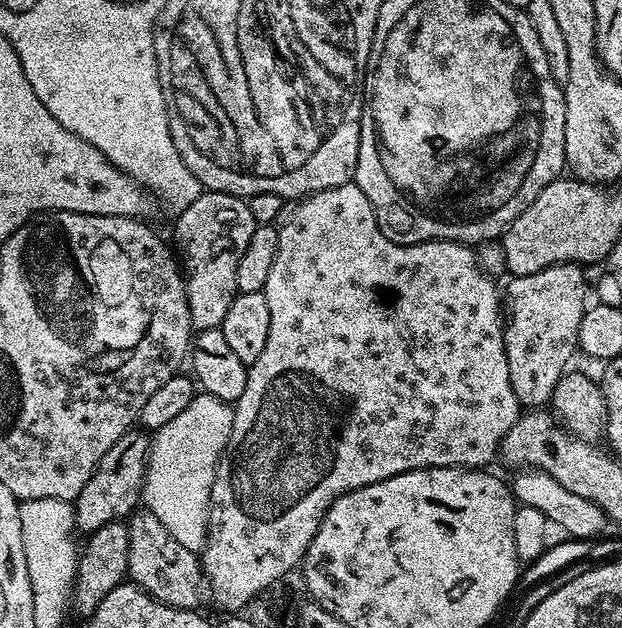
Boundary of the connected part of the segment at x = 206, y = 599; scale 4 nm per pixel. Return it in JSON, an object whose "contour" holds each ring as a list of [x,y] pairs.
{"contour":[[[148,510],[134,511],[128,517],[127,523],[129,537],[131,538],[128,579],[130,581],[134,580],[141,587],[138,589],[144,595],[153,597],[160,604],[166,604],[172,608],[204,609],[204,604],[208,605],[210,603],[211,593],[205,572],[201,568],[198,553],[187,550],[187,546],[182,546],[180,542],[175,542],[175,538],[171,538],[171,534],[167,534],[167,529],[163,526],[163,522],[159,522],[159,518],[155,518],[155,514],[151,514]]]}

